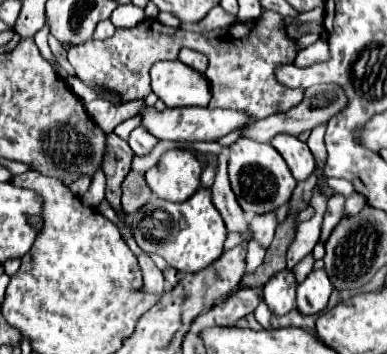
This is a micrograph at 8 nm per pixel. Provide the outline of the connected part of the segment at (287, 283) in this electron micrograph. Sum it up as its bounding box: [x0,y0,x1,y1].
[263,268,297,314]

